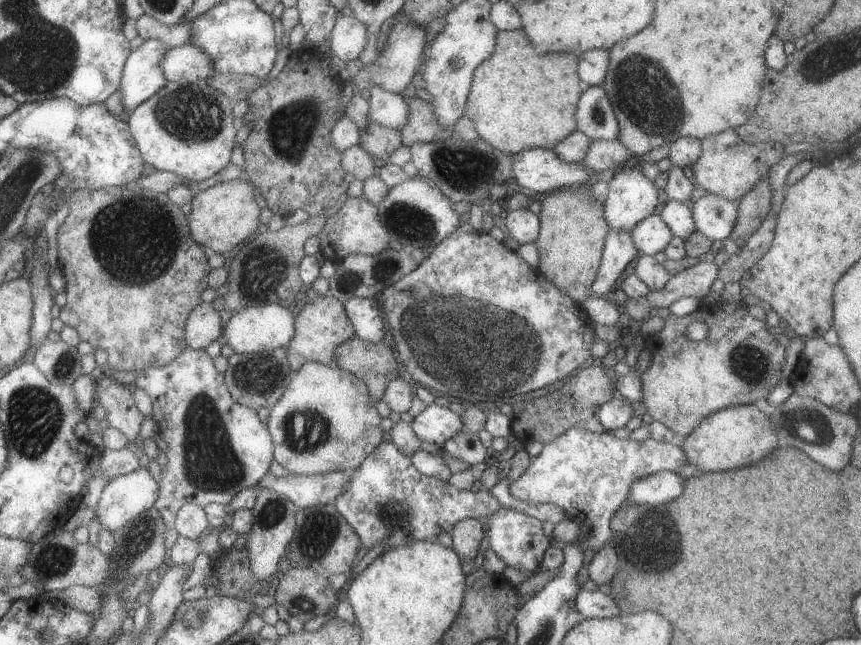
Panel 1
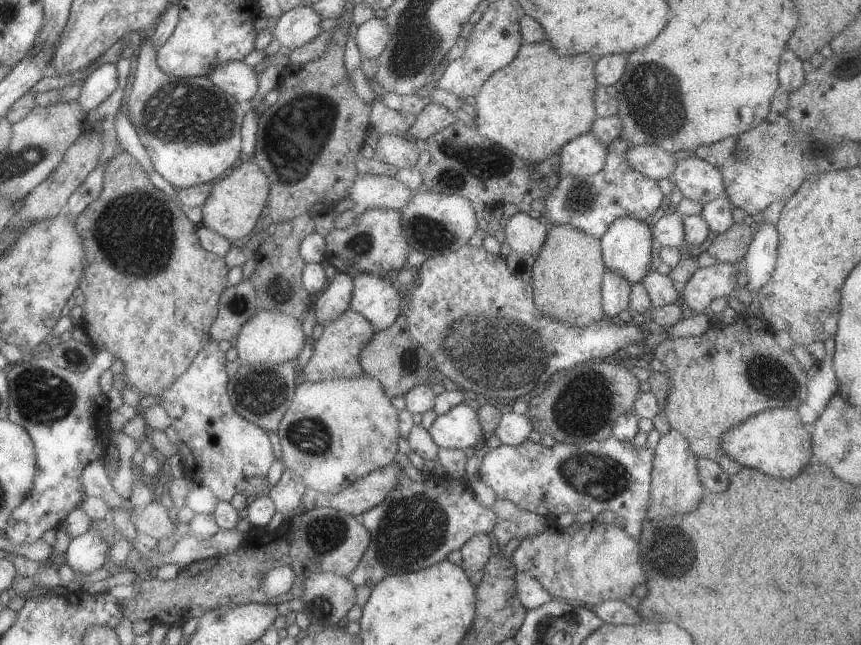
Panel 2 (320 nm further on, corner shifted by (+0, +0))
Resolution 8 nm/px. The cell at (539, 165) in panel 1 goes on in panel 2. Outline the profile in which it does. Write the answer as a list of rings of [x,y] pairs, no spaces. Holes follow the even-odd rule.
[[[586,132],[566,142],[559,152],[557,176],[582,177],[595,174],[606,161],[606,146],[595,135]]]

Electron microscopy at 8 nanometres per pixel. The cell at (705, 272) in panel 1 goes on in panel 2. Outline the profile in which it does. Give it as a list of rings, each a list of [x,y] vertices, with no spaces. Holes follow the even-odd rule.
[[[713,263],[698,268],[685,283],[679,303],[692,312],[706,312],[711,300],[734,294],[736,282],[737,267],[731,263]]]

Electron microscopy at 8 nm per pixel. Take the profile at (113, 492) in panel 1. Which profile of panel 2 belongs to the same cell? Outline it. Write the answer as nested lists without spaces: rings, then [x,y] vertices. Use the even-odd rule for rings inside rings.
[[[90,530],[72,538],[64,552],[64,563],[70,566],[77,576],[86,575],[101,569],[105,554],[111,547],[101,537],[103,534]]]

